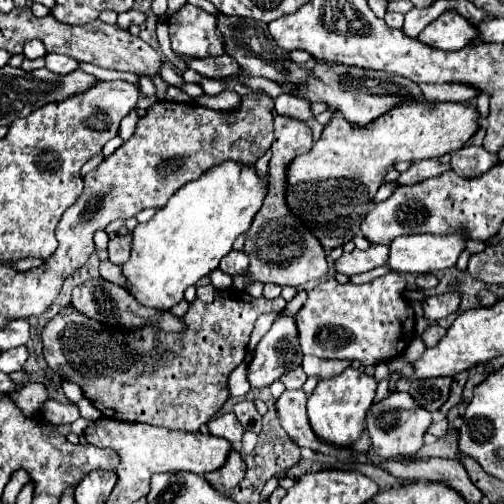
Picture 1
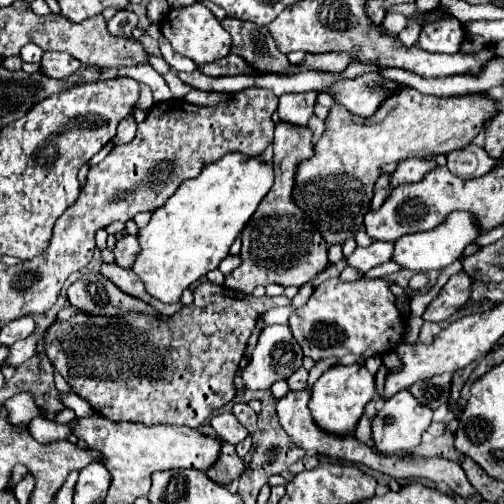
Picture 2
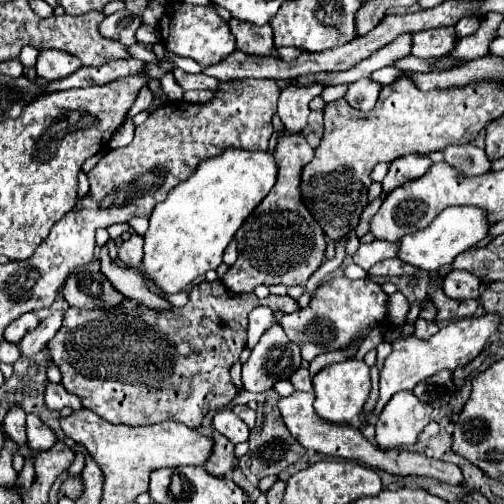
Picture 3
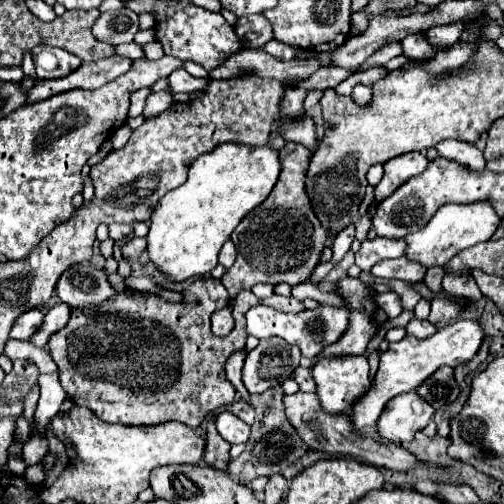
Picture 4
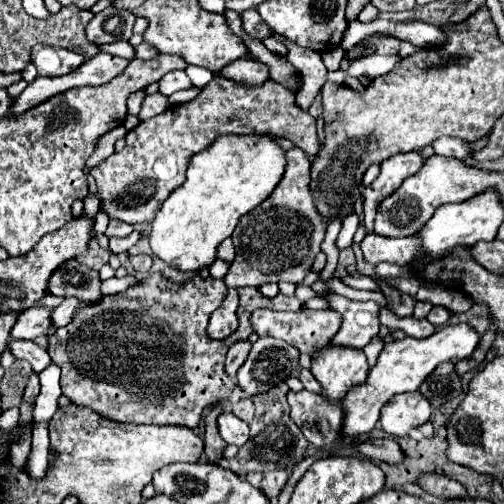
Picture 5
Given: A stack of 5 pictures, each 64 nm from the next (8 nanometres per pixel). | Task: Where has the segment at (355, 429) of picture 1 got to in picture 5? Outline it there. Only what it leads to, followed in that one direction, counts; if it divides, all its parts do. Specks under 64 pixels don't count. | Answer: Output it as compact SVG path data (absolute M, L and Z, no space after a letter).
M322 348L312 360L310 372L324 388L324 398L330 404L342 404L344 396L368 378L368 362L362 350L352 348Z

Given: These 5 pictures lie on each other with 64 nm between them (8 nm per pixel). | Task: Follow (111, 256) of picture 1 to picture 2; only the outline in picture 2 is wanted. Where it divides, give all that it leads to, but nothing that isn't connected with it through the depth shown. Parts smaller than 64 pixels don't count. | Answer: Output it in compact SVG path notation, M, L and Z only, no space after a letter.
M130 234L122 236L120 240L116 240L112 252L114 252L114 260L118 266L124 266L124 268L132 266L132 260L136 258L136 252L138 252L136 236L130 236Z

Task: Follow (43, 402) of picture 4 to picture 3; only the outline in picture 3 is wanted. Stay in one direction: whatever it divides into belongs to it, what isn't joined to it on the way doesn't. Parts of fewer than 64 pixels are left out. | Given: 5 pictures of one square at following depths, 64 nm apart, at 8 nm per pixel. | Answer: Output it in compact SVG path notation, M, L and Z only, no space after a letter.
M48 384L46 388L46 394L44 394L44 400L46 400L46 406L50 410L62 410L66 406L70 406L74 412L82 410L82 400L76 396L76 394L70 394L68 390L62 388L62 384Z

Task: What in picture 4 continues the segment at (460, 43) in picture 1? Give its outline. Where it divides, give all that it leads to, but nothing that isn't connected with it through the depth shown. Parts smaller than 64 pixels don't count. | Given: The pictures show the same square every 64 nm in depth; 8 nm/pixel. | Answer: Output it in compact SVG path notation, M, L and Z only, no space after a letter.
M412 34L412 36L406 36L402 40L402 48L404 48L404 54L410 56L410 58L416 58L416 60L430 60L436 56L438 48L422 34Z

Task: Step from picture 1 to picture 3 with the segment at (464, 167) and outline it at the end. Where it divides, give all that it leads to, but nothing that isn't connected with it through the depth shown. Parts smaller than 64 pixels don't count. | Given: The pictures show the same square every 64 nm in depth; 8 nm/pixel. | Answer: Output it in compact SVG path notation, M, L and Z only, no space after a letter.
M474 144L446 148L444 158L462 176L480 176L480 174L486 174L492 166L486 152L482 148L476 148Z

